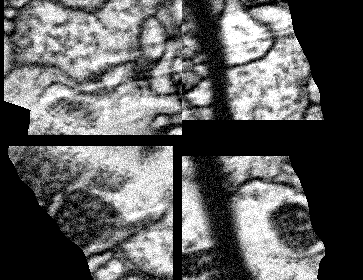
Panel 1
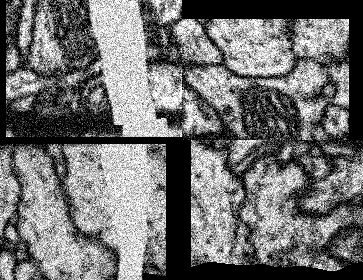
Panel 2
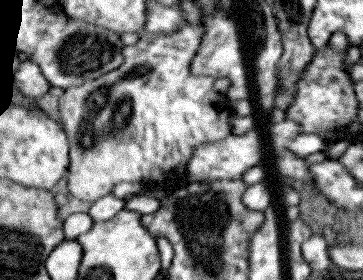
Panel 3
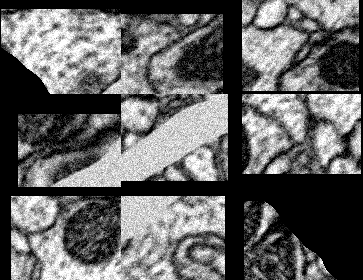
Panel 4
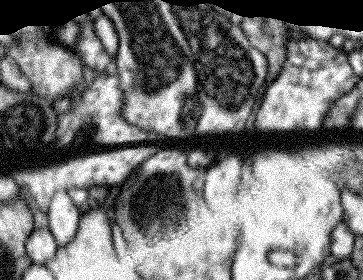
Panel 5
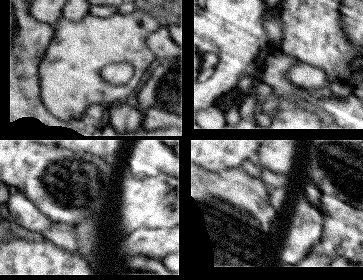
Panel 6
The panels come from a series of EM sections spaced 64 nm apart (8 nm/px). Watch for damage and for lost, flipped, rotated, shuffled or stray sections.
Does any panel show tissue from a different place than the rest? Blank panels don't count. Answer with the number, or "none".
2

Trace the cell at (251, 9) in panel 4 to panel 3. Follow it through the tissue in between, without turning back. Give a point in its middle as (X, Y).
(79, 223)

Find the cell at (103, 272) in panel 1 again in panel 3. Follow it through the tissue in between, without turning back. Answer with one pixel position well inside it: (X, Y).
(165, 19)

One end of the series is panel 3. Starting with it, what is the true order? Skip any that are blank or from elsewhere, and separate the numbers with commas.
3, 6, 1, 5, 4

